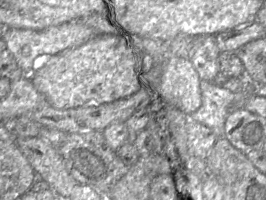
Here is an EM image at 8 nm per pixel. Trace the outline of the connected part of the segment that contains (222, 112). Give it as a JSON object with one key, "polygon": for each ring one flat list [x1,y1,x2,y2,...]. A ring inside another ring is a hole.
{"polygon":[[201,80,200,88,202,105,189,117,211,128,219,138,222,138,224,137,226,118,232,110,234,93,207,80]]}

